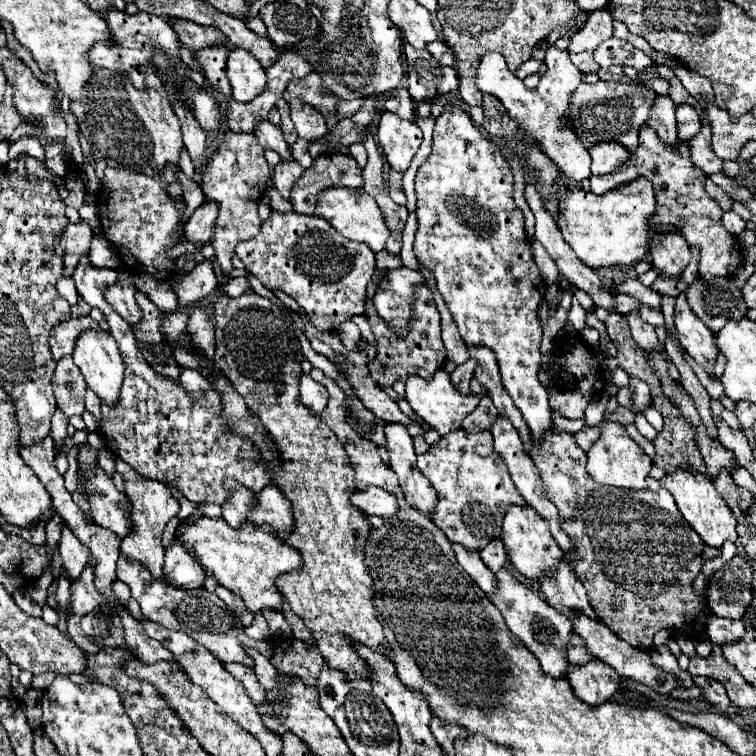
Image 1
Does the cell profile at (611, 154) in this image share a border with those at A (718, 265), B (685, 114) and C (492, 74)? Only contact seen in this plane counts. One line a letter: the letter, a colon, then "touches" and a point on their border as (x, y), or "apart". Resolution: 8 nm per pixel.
A: touches (615, 170)
B: apart
C: touches (590, 161)

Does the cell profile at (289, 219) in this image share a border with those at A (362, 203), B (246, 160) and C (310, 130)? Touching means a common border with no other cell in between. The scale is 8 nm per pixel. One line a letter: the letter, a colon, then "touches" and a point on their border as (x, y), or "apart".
A: touches (343, 235)
B: touches (247, 239)
C: apart

